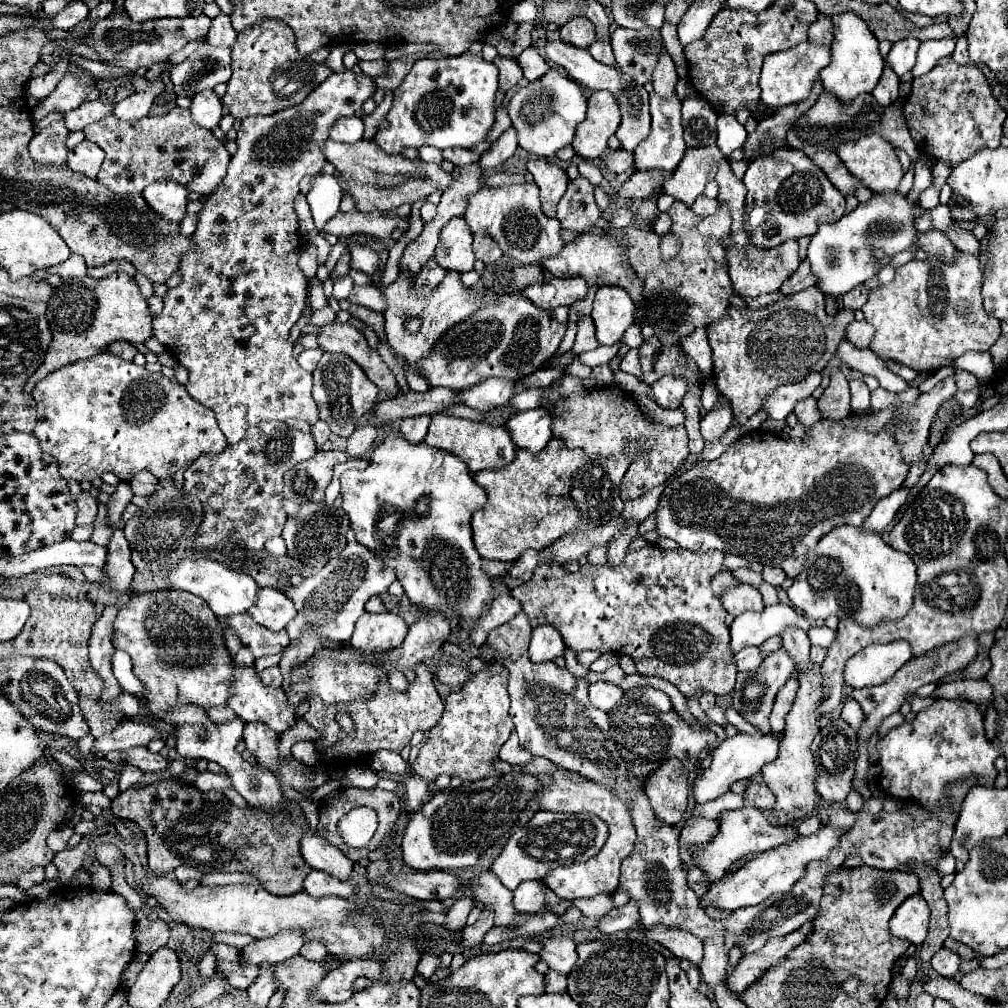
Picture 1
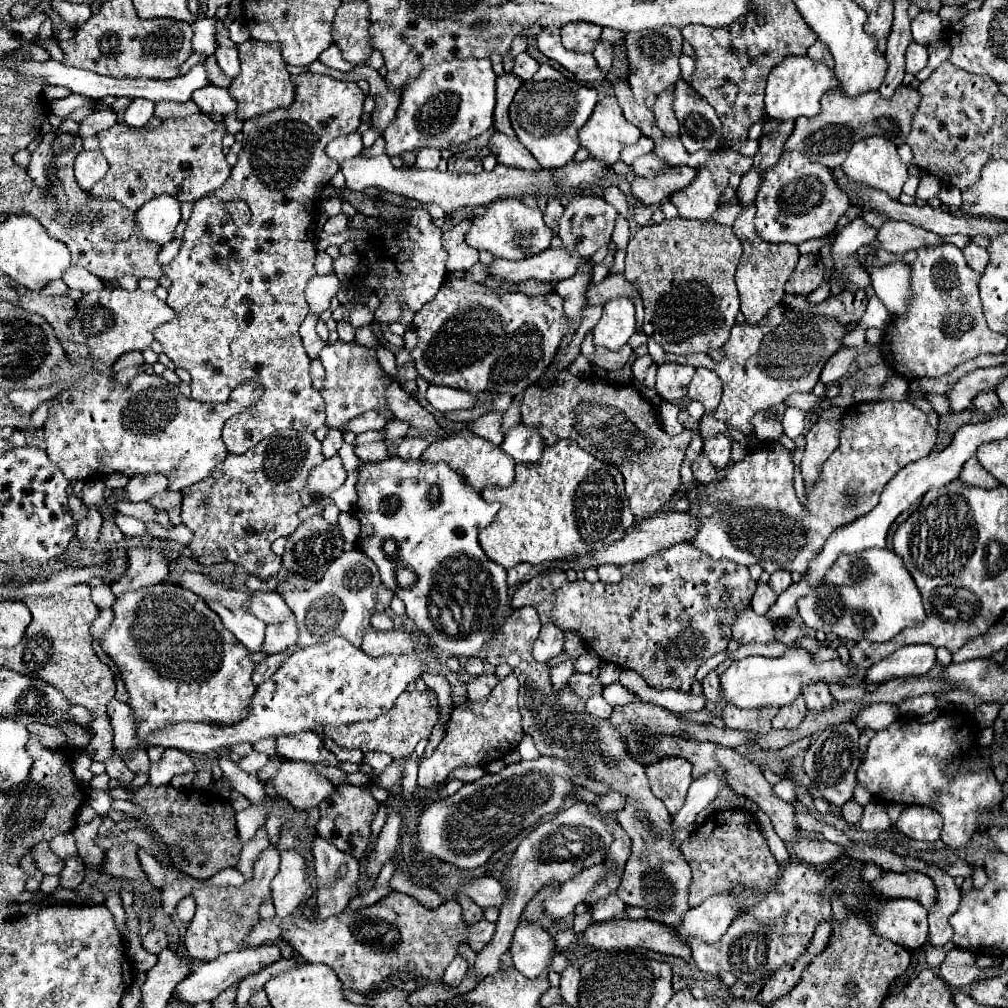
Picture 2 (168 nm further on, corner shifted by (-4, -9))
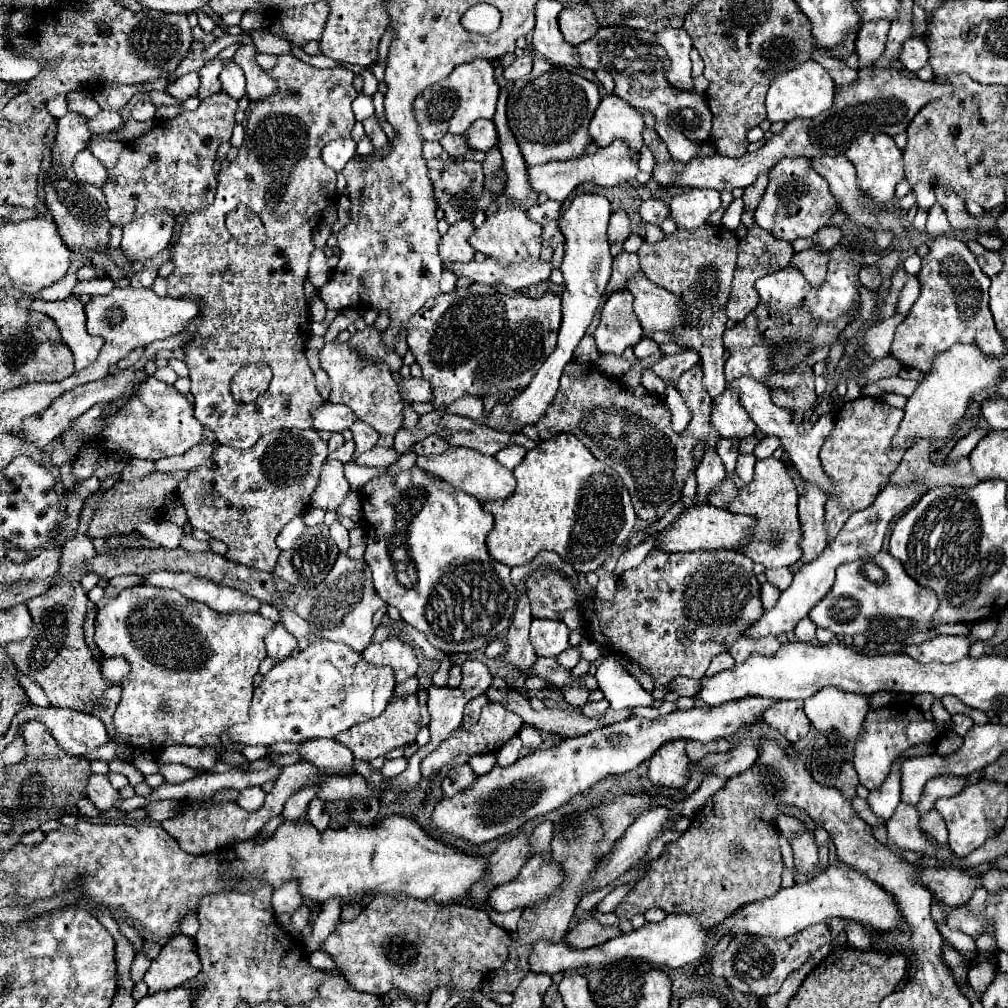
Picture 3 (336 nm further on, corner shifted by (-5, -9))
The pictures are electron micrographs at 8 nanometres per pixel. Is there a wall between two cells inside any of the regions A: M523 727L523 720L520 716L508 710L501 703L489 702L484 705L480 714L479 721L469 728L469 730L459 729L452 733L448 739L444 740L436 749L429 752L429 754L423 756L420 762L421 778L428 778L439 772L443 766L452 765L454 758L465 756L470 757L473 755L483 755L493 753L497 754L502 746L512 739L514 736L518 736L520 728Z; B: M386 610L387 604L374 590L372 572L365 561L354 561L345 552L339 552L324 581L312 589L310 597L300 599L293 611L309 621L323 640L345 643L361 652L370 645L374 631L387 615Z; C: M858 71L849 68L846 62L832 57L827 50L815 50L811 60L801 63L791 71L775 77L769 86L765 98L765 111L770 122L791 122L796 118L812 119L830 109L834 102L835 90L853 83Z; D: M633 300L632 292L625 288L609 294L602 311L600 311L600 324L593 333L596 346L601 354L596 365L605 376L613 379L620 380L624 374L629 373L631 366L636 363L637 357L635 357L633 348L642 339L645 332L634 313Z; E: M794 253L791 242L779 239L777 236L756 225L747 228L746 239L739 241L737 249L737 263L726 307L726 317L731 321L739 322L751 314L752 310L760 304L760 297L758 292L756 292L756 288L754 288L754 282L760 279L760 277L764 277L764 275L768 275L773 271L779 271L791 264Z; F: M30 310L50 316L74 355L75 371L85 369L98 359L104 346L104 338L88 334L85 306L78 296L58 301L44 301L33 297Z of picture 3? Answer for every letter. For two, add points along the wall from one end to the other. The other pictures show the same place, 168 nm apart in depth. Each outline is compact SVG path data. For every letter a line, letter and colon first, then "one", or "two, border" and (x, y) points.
A: one
B: one
C: two, border (811, 60), (815, 60), (828, 73), (836, 88)
D: two, border (632, 348), (627, 347), (623, 353), (618, 355), (610, 353), (601, 354)
E: one
F: one

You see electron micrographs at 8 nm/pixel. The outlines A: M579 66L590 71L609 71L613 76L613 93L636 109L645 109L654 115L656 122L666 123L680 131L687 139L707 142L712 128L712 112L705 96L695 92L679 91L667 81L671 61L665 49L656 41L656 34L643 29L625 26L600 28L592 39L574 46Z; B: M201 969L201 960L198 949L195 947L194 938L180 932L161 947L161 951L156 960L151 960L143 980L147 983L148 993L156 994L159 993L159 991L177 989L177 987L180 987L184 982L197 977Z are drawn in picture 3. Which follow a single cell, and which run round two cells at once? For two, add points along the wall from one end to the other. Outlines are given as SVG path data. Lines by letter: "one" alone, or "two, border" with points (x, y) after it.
A: one
B: one

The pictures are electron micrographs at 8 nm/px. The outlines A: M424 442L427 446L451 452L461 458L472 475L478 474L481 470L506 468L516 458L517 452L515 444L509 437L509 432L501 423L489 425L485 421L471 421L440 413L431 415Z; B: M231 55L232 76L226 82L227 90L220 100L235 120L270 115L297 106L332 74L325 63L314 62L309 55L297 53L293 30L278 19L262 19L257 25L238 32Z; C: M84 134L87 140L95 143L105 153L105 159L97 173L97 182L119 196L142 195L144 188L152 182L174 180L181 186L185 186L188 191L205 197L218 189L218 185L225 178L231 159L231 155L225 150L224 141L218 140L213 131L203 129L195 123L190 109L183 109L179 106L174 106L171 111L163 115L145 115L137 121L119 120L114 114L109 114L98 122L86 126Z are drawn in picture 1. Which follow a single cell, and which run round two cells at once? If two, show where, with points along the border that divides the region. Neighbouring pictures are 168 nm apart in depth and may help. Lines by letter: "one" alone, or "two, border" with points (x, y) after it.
A: one
B: one
C: one

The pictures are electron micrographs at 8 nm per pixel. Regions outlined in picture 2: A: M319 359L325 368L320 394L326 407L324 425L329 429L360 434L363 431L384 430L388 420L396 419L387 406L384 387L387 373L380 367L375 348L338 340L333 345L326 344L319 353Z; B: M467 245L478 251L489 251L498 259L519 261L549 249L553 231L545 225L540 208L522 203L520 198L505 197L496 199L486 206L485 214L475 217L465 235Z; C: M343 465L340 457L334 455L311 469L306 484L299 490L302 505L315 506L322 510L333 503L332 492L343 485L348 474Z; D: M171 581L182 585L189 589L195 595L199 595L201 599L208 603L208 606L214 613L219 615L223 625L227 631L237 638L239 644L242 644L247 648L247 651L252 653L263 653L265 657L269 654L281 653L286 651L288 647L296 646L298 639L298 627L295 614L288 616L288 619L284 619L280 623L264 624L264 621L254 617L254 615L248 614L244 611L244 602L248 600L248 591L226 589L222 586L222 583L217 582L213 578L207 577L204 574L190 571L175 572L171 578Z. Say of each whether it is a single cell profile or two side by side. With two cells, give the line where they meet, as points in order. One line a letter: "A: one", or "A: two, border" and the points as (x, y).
A: two, border (388, 419), (382, 411), (376, 409), (367, 410), (353, 418), (345, 426), (347, 430)
B: one
C: one
D: two, border (265, 625), (263, 645), (268, 654)

